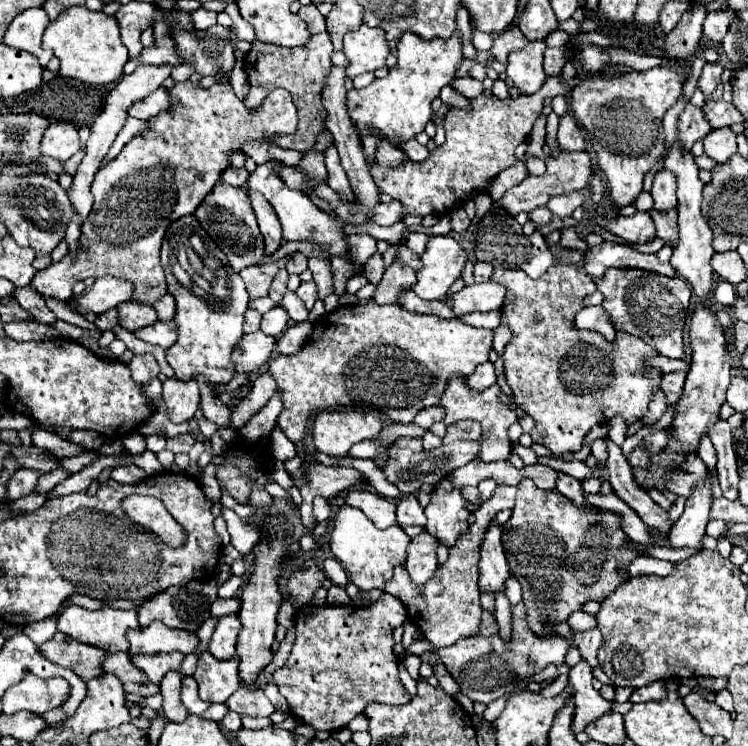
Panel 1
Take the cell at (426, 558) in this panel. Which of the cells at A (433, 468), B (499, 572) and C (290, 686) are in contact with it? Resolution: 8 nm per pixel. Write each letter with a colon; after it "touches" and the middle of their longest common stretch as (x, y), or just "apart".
A: apart
B: apart
C: apart

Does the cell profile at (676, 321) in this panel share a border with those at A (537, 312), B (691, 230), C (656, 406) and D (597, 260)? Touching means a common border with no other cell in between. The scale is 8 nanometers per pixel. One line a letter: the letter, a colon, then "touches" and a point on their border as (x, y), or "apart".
A: touches (641, 339)
B: touches (687, 281)
C: apart
D: touches (637, 269)

